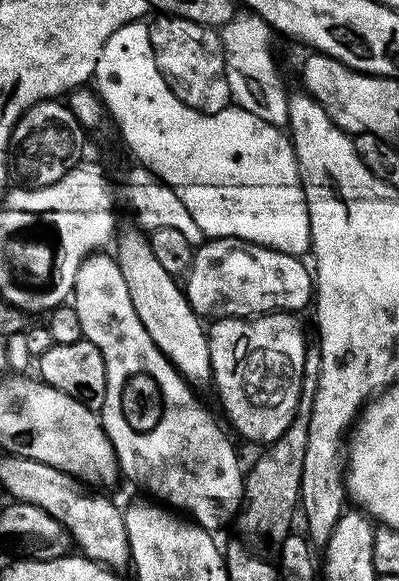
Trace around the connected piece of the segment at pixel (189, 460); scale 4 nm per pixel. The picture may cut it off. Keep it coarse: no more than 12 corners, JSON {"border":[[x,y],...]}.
{"border":[[111,255],[70,303],[104,359],[98,419],[125,472],[216,530],[245,473],[154,346]]}

